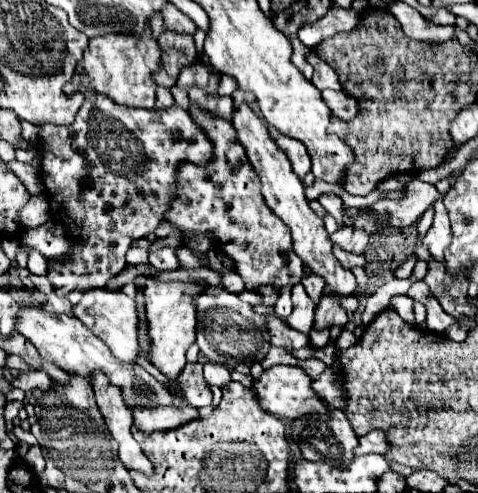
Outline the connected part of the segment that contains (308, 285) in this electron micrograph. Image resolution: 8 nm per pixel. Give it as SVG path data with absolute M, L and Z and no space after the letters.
M314 273L304 275L302 285L304 285L306 293L310 295L310 299L312 299L314 303L318 303L318 299L324 295L324 287L326 287L326 283L322 283L322 279L320 279L318 275L314 275Z

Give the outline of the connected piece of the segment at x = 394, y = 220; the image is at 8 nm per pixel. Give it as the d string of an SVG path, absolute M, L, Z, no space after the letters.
M414 179L406 189L404 199L380 199L380 201L376 201L372 205L372 209L376 209L380 213L382 221L390 223L396 229L402 229L402 227L406 227L410 223L417 222L420 213L424 213L426 207L436 203L438 199L442 199L442 195L436 189L436 185L422 183L422 181Z

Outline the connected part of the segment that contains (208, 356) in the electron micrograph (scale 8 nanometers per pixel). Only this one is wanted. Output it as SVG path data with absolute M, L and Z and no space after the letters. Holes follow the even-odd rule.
M210 287L204 295L196 299L198 303L198 325L196 325L196 343L200 353L208 363L220 363L226 367L236 367L240 363L252 367L260 363L270 349L270 331L266 327L266 317L258 315L252 305L244 303L238 297L238 309L226 309L226 289ZM234 347L234 349L218 349Z

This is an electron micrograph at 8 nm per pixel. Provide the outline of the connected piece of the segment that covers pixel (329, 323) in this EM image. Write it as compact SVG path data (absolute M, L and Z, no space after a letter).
M326 297L318 303L316 313L314 313L314 329L316 331L324 331L324 329L332 329L332 327L344 327L346 323L348 323L346 311L332 297Z

